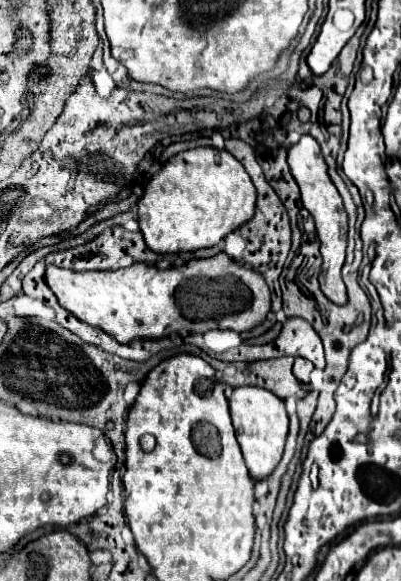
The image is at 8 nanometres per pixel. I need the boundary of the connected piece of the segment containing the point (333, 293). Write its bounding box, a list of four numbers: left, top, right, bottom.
[287,135,347,305]

